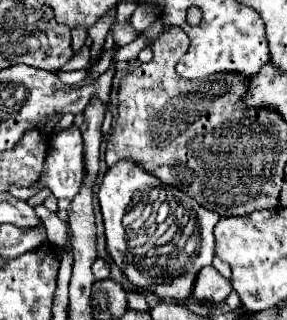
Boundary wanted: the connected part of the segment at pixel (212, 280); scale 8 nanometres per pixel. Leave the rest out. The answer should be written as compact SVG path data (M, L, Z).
M205 266L199 270L199 274L195 278L191 298L197 304L203 304L203 302L219 304L219 302L225 302L231 292L233 292L231 282L227 278L223 278L213 266Z

